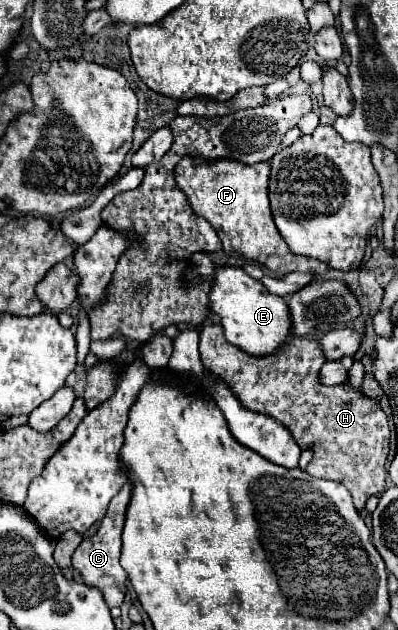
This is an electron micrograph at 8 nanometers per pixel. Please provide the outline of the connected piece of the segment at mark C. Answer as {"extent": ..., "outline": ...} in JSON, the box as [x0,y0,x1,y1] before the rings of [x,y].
{"extent":[73,483,133,607],"outline":[[[125,483],[121,487],[121,491],[111,501],[109,511],[107,511],[105,519],[101,521],[97,533],[91,535],[91,537],[85,537],[83,543],[73,553],[73,567],[83,573],[83,583],[101,589],[103,591],[103,597],[105,597],[105,601],[107,601],[109,607],[119,607],[123,603],[123,599],[125,599],[127,573],[119,565],[119,553],[121,553],[121,531],[123,531],[125,513],[127,513],[129,501],[131,501],[131,491],[133,491],[131,483]]]}

